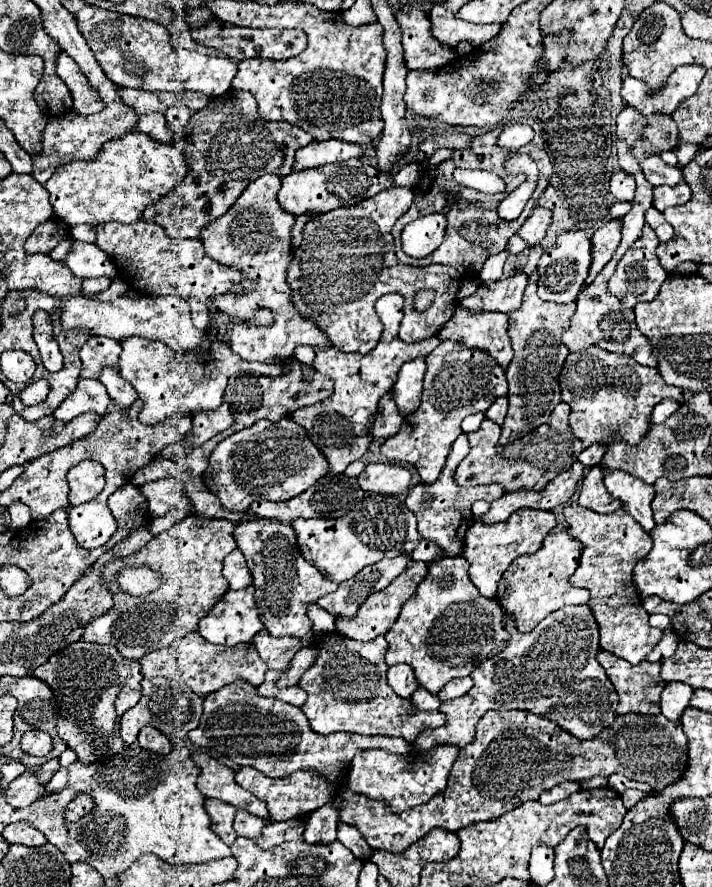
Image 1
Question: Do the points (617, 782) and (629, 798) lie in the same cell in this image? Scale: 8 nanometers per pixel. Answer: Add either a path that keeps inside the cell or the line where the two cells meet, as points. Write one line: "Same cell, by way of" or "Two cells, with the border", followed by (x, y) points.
Two cells, with the border (621, 794), (624, 793), (624, 791), (627, 791), (628, 789), (637, 789), (643, 791), (644, 793), (647, 793), (648, 795)

